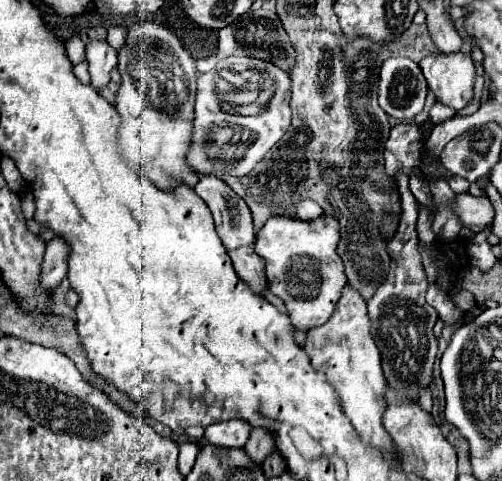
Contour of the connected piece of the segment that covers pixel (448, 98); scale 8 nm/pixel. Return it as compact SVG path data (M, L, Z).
M470 54L426 56L420 68L434 92L436 102L452 108L456 114L474 98L474 62Z

